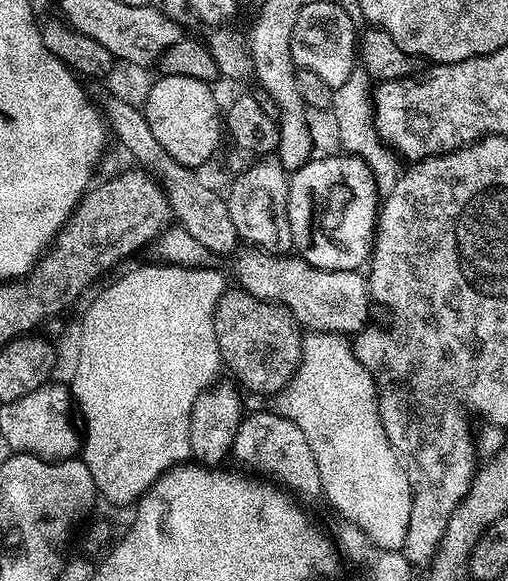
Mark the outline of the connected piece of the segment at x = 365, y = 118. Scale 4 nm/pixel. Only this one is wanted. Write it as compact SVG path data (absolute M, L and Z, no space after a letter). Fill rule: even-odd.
M355 67L342 87L333 90L330 110L334 113L340 130L341 148L350 156L359 157L367 162L375 179L378 196L391 193L401 174L400 160L389 149L373 128L373 104L371 78L365 69ZM370 84L370 85L369 85Z

